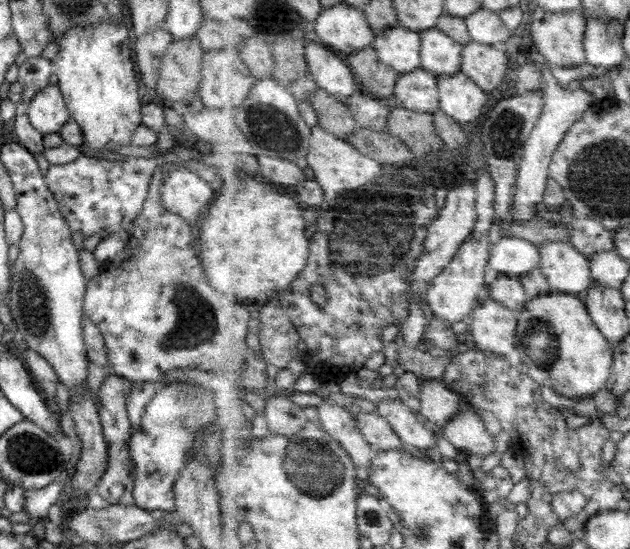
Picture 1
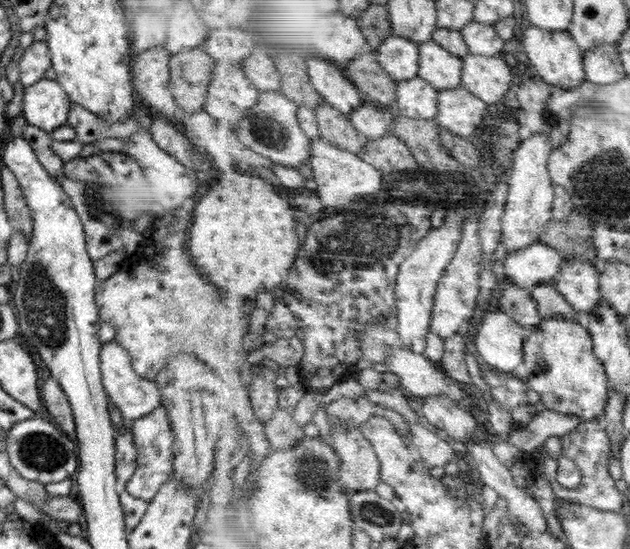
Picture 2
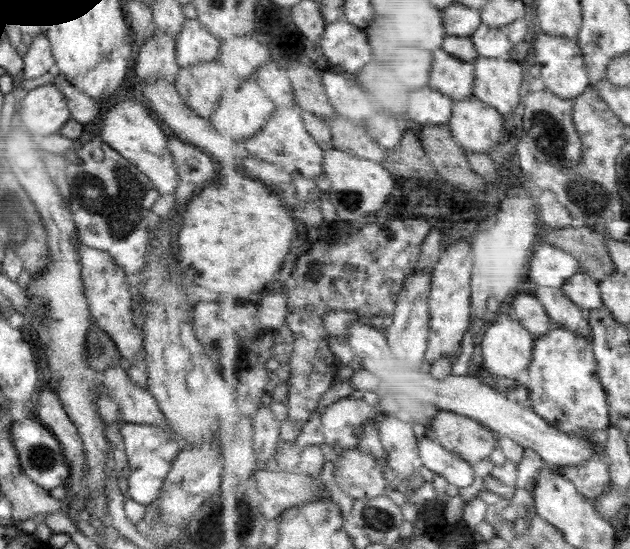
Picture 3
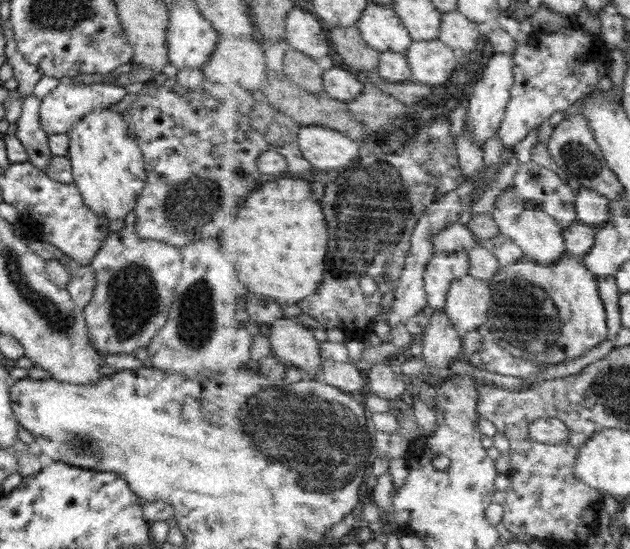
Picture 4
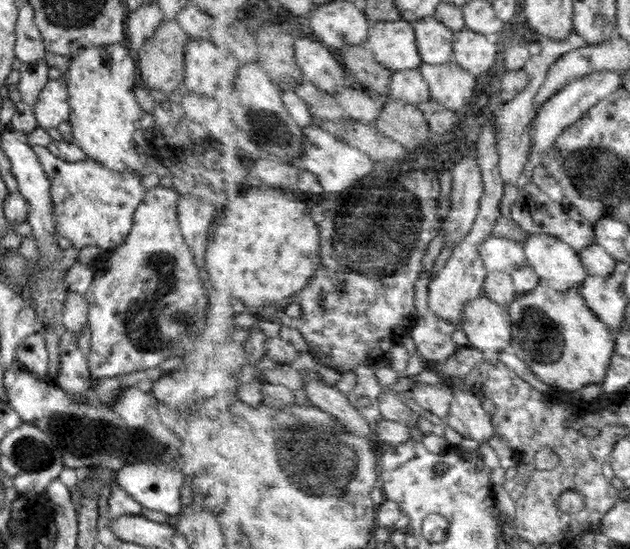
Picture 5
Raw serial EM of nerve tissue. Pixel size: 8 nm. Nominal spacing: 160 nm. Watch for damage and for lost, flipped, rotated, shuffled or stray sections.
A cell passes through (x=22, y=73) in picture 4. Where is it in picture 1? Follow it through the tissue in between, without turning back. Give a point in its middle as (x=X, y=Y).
(x=30, y=26)

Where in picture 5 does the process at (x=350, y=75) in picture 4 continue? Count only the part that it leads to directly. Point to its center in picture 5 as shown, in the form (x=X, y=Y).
(x=359, y=106)

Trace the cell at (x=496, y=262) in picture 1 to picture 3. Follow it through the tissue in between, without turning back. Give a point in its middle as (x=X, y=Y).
(x=550, y=267)

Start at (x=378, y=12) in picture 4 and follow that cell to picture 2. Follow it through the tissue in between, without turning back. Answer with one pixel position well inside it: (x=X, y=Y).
(x=399, y=55)

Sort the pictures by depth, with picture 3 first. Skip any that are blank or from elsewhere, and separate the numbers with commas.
3, 2, 1, 5, 4

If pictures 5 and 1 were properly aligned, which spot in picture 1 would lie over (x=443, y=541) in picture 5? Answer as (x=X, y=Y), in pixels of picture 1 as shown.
(x=430, y=547)

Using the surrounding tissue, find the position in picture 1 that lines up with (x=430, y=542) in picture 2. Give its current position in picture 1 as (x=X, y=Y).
(x=427, y=544)

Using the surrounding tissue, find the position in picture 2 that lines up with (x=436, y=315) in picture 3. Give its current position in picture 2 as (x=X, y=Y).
(x=435, y=314)

